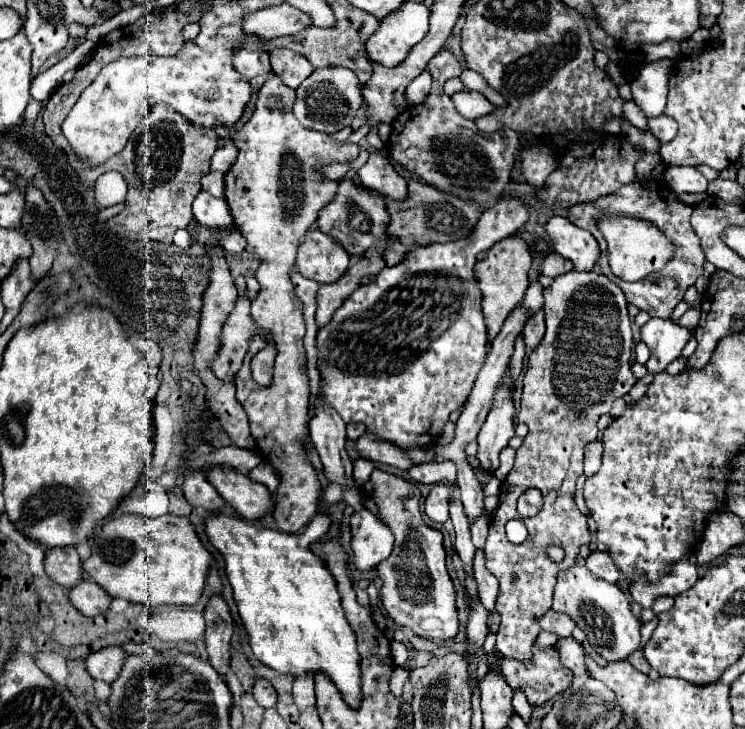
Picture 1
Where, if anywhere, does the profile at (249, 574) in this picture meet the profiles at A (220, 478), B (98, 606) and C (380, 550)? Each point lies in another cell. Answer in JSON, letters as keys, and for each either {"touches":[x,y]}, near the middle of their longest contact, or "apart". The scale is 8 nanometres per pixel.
{"A":{"touches":[242,517]},"B":"apart","C":"apart"}

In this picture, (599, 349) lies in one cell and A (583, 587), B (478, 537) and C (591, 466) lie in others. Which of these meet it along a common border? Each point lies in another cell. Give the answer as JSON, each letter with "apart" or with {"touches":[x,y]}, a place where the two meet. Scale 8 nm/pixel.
{"A":{"touches":[556,581]},"B":{"touches":[487,534]},"C":{"touches":[583,454]}}

